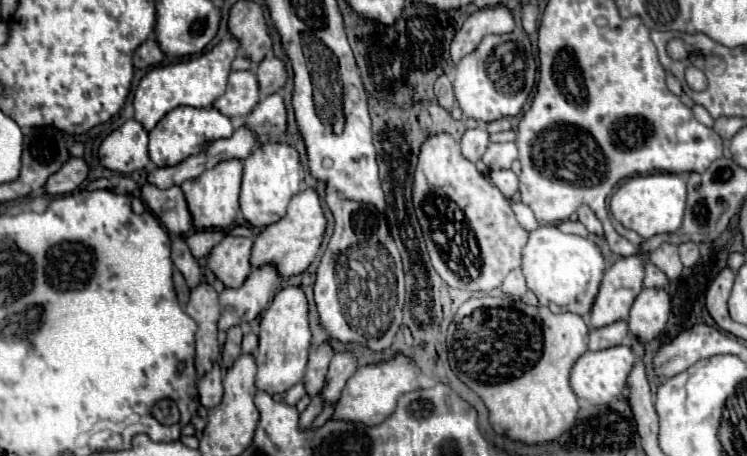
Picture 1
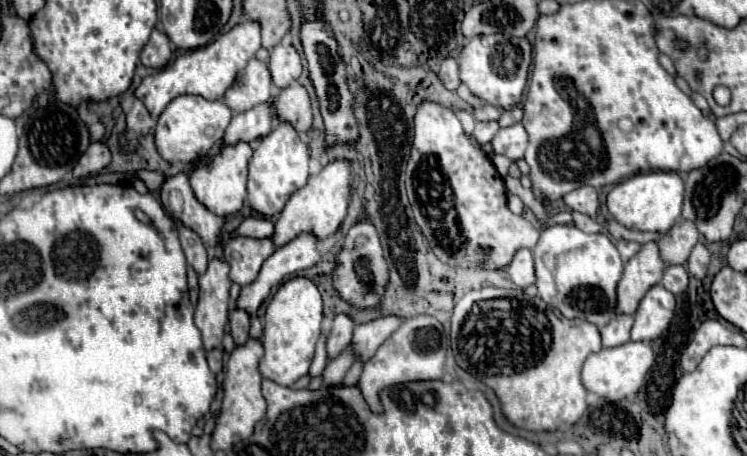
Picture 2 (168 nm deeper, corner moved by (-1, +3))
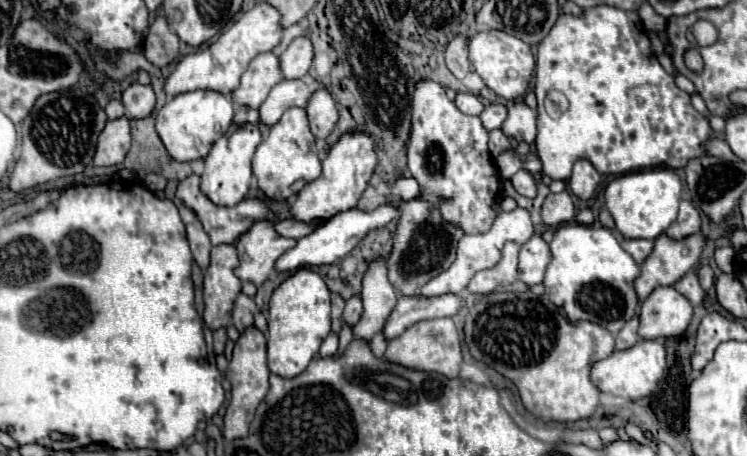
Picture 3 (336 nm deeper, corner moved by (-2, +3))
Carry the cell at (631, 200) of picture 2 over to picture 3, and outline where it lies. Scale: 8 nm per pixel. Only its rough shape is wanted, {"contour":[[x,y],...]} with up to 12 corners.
{"contour":[[670,168],[616,176],[606,208],[624,238],[656,240],[678,216]]}

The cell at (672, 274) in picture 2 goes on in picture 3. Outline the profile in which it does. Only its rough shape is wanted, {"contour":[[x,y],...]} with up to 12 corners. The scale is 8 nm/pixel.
{"contour":[[686,274],[676,286],[694,306],[702,304],[704,290],[696,274]]}

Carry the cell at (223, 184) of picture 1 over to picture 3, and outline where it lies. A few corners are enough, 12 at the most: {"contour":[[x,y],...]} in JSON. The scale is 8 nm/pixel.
{"contour":[[240,124],[206,156],[202,192],[236,206],[250,188],[256,124]]}

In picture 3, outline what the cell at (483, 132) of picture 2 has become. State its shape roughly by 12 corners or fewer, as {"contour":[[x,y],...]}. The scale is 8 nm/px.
{"contour":[[486,104],[480,118],[486,130],[502,126],[504,104]]}

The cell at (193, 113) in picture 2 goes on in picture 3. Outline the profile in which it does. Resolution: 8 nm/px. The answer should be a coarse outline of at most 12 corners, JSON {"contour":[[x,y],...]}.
{"contour":[[184,92],[156,114],[176,162],[206,158],[232,124],[232,100]]}

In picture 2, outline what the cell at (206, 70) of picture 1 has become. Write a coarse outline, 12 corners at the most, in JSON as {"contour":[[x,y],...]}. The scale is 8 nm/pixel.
{"contour":[[245,20],[145,76],[153,118],[181,94],[221,100],[261,48]]}

